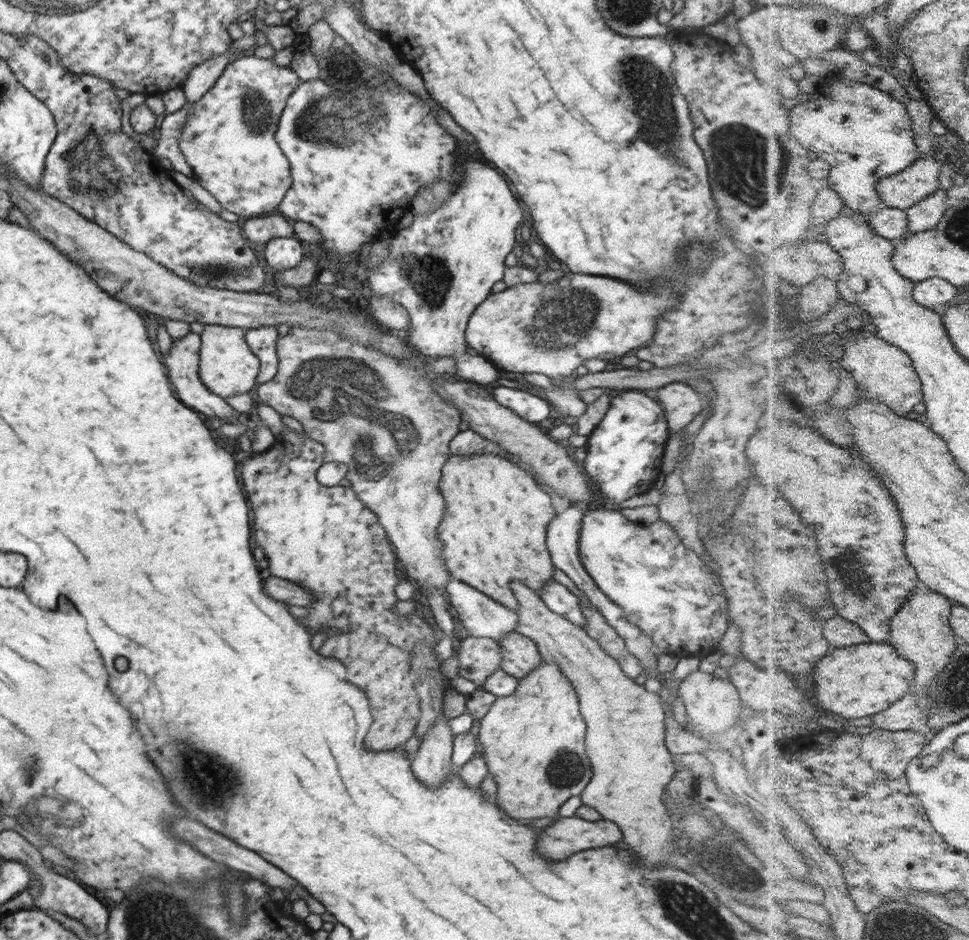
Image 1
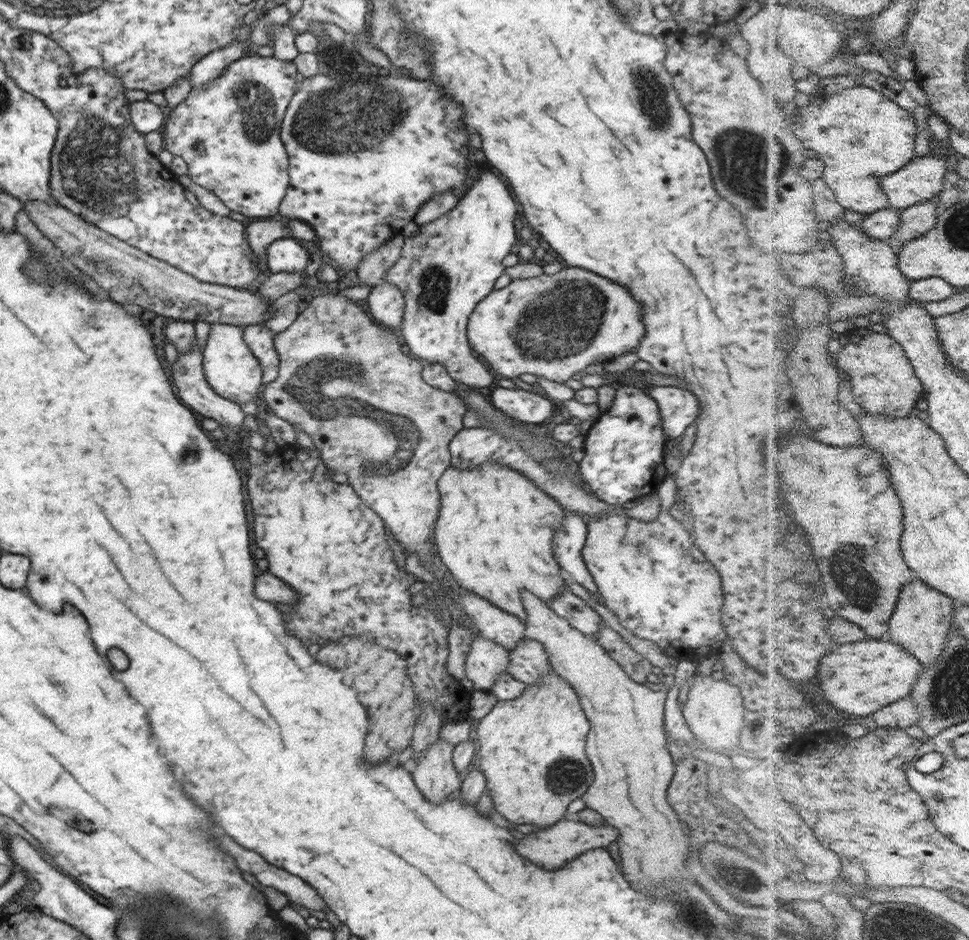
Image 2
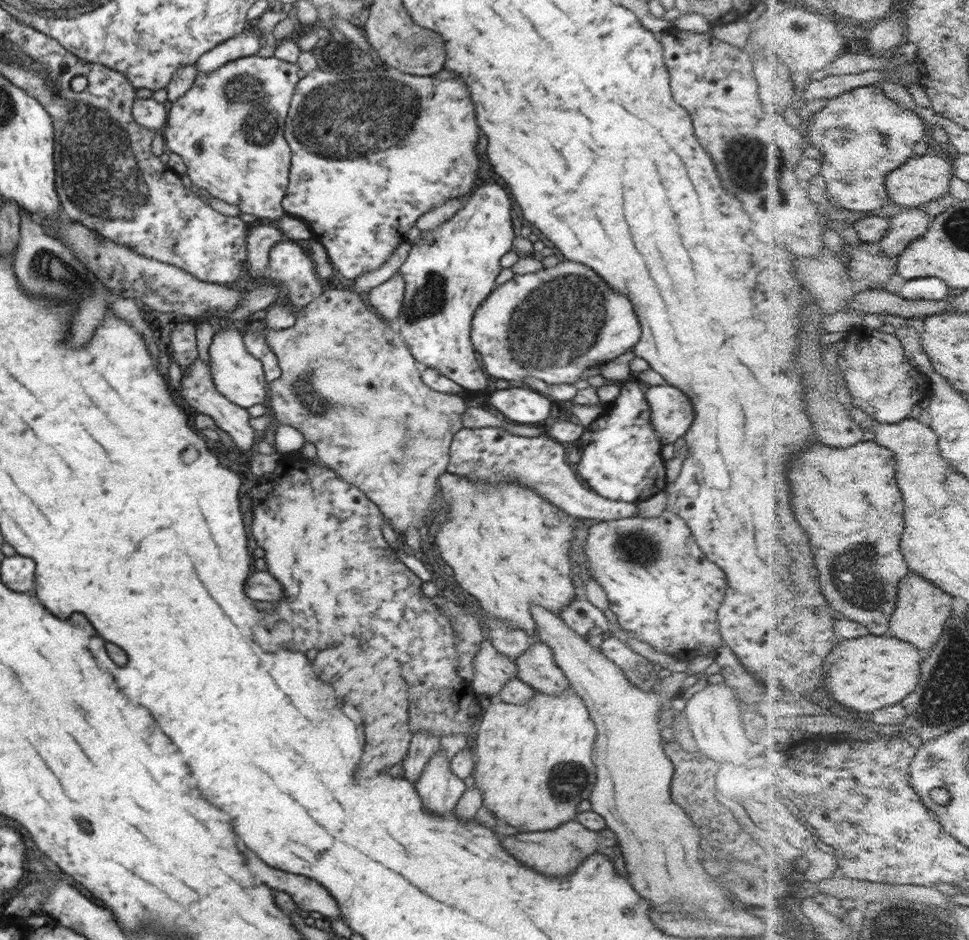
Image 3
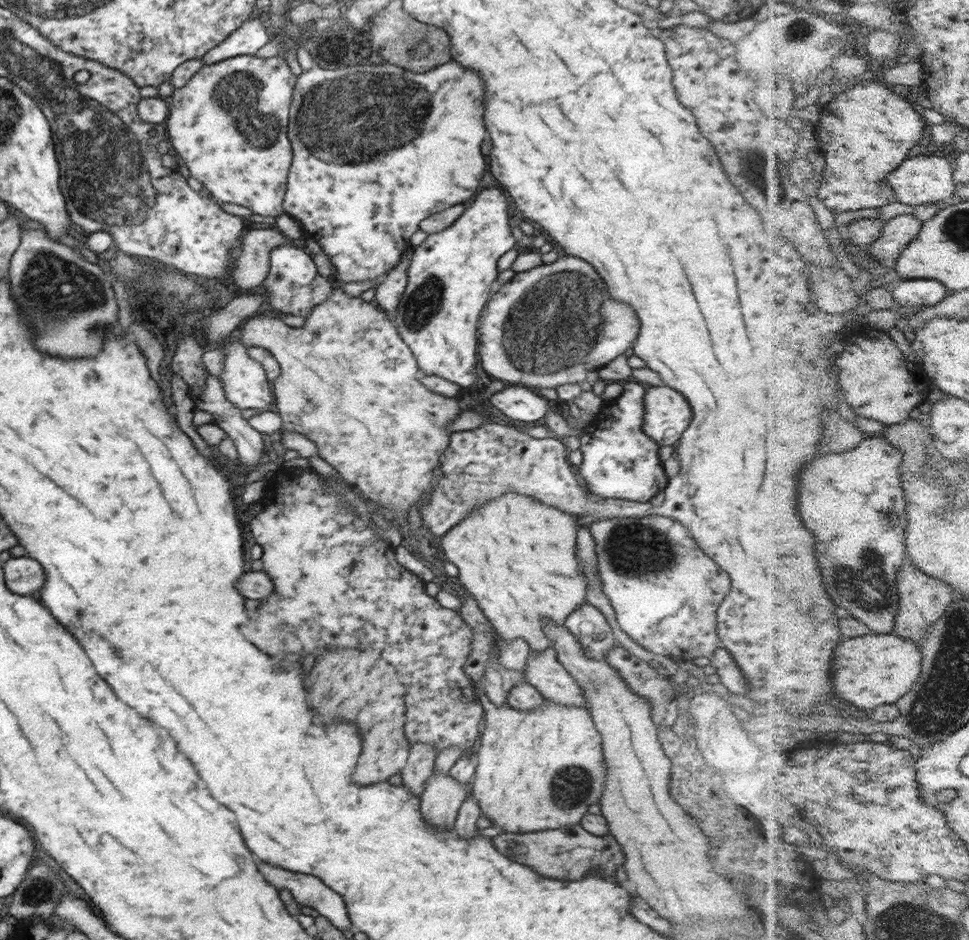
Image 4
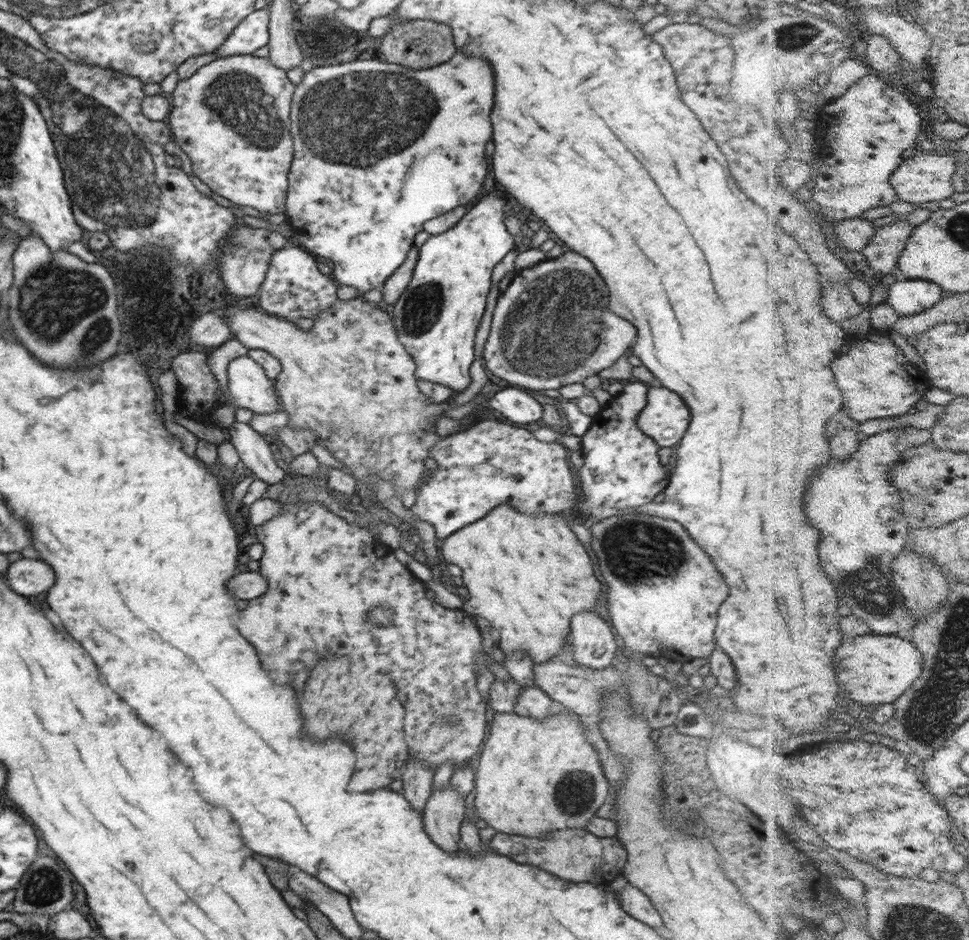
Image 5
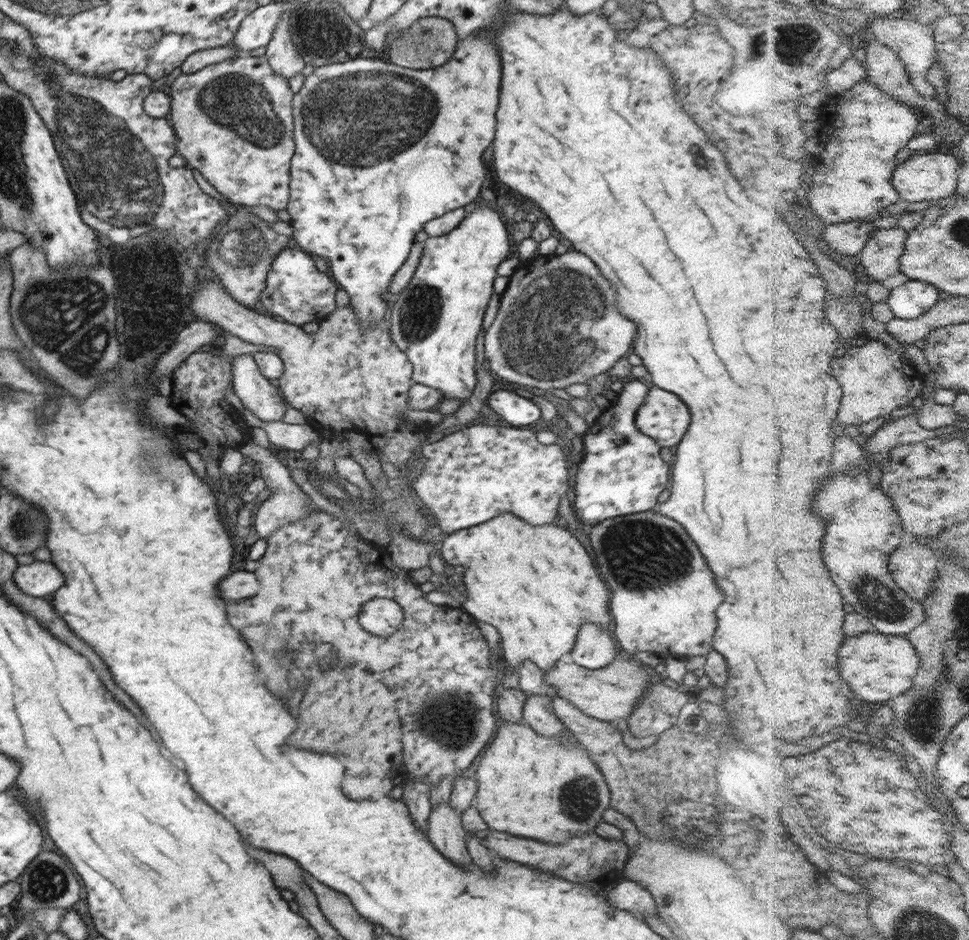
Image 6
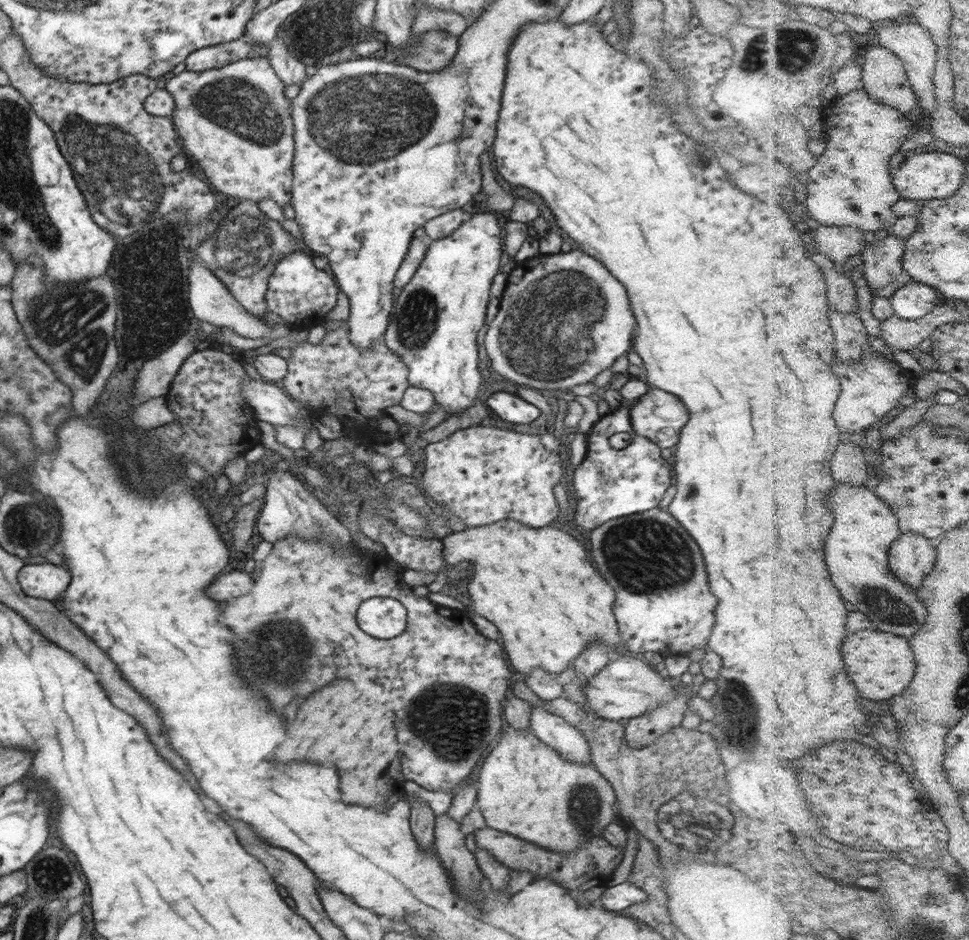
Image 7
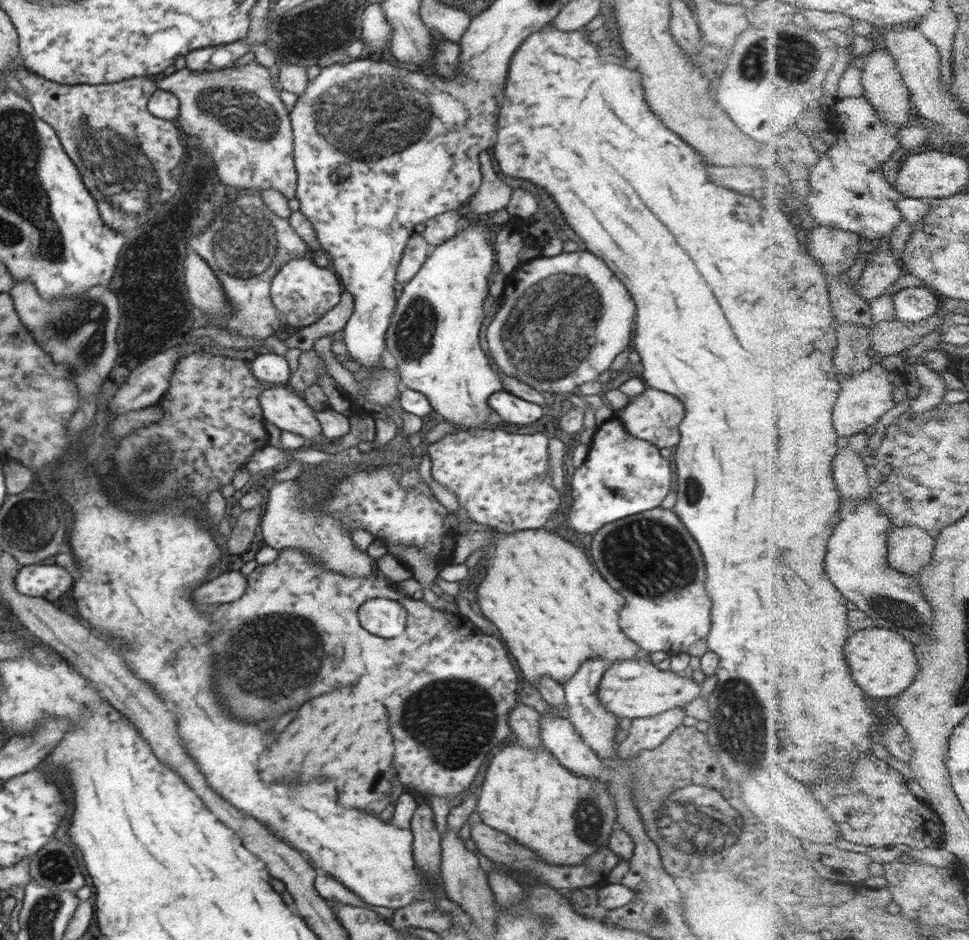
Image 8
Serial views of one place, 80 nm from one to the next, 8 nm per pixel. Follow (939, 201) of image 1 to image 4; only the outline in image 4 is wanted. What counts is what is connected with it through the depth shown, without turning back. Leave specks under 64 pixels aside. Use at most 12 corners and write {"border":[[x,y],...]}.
{"border":[[914,214],[886,222],[867,250],[880,264],[896,268],[925,222]]}

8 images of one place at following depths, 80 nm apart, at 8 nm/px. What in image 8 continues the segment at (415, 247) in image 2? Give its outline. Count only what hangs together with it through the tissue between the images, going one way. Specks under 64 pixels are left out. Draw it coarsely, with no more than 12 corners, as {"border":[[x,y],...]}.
{"border":[[490,220],[431,248],[385,348],[457,432],[504,389],[480,346]]}

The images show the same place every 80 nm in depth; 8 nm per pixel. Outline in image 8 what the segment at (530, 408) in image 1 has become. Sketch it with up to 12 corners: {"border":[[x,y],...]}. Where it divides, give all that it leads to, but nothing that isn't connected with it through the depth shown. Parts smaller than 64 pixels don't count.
{"border":[[506,391],[488,398],[495,419],[532,424],[543,406]]}

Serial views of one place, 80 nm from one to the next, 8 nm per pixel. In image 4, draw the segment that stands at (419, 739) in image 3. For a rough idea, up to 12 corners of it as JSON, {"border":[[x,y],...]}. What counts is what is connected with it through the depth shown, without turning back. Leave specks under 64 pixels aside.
{"border":[[431,744],[410,748],[400,776],[418,797],[435,768]]}

